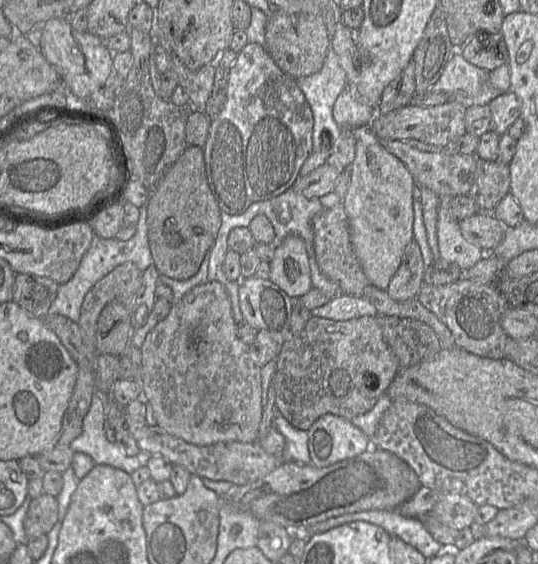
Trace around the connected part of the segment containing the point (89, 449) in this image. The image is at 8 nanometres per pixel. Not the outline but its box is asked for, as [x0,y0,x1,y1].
[69,390,151,475]

